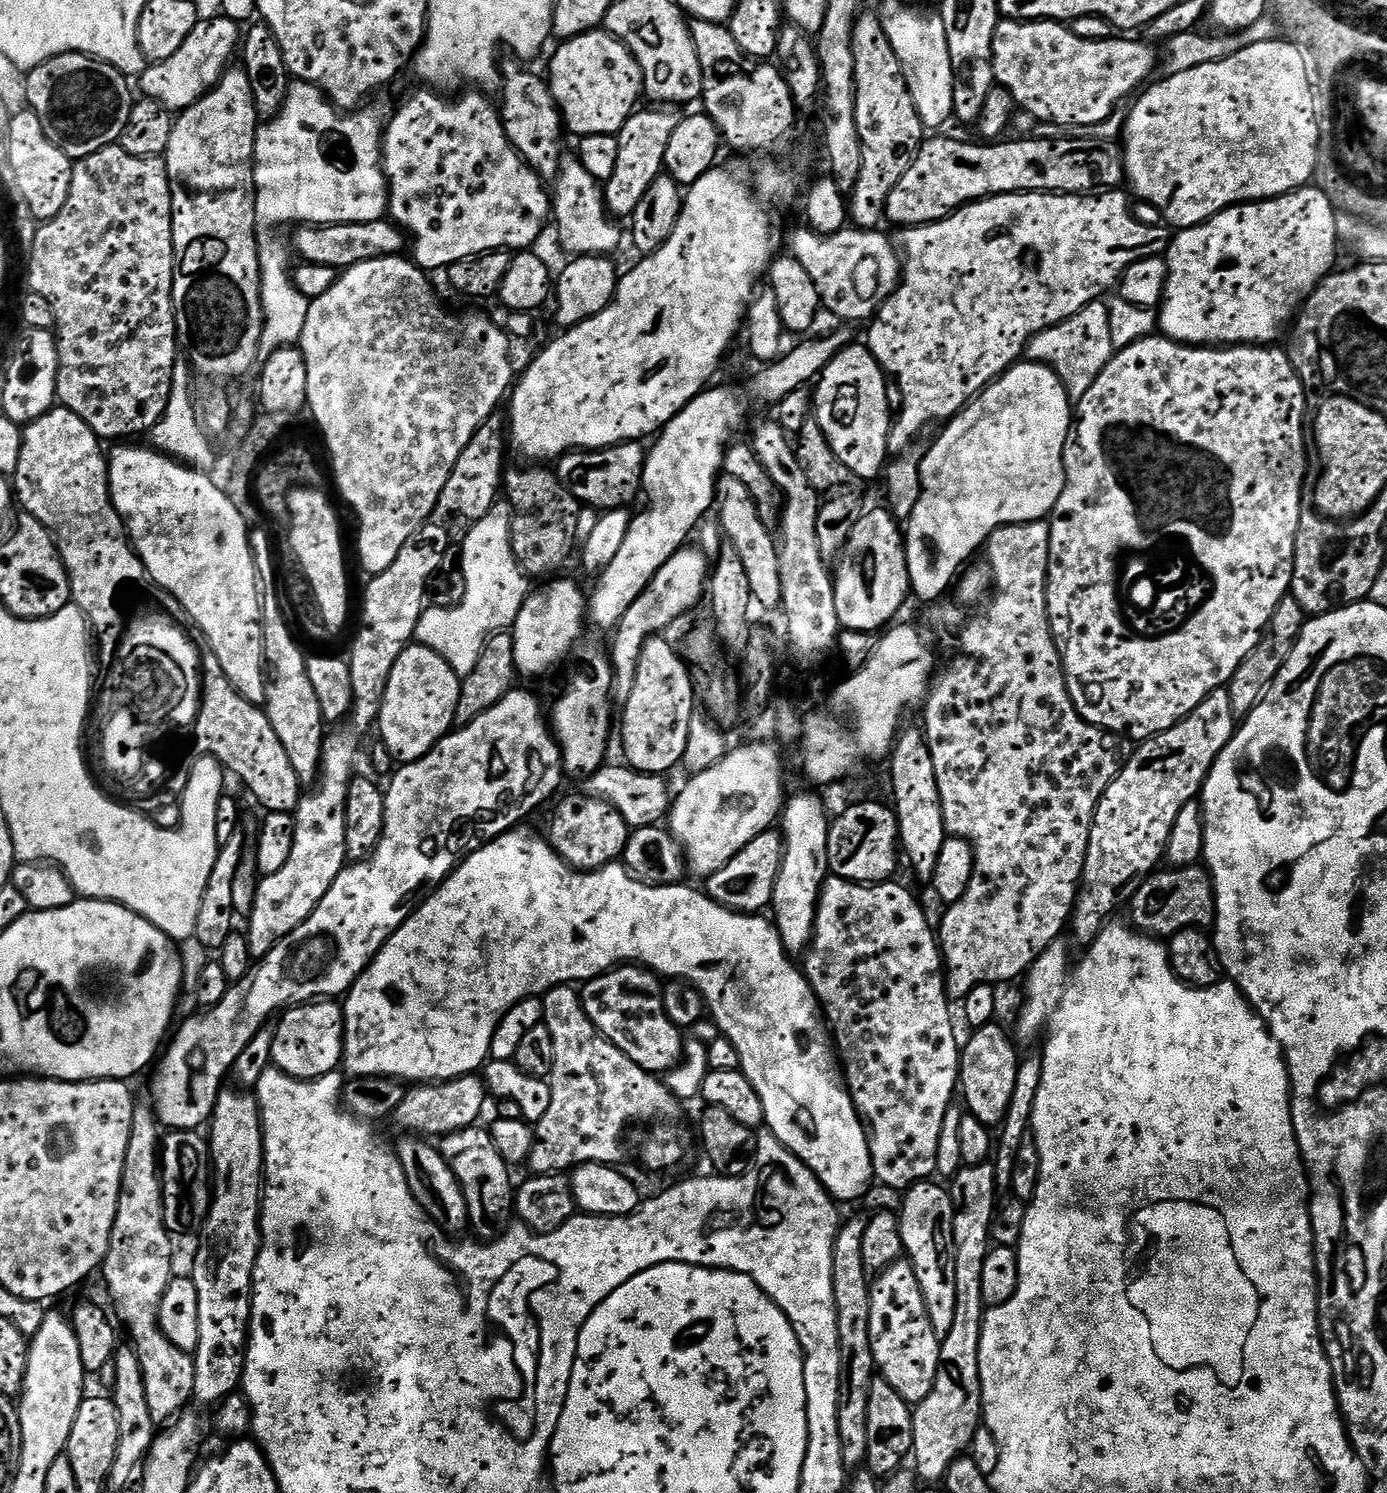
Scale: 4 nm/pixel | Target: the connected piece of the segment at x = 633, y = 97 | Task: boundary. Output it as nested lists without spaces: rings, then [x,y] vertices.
[[[597,30],[595,32],[583,32],[574,38],[563,41],[559,45],[561,48],[552,56],[552,61],[548,64],[546,79],[548,85],[552,87],[552,93],[556,99],[556,107],[560,109],[560,114],[564,118],[567,131],[579,138],[590,134],[610,134],[617,135],[626,126],[626,122],[637,111],[639,100],[644,96],[644,75],[642,66],[632,57],[632,52],[627,46],[613,36],[607,30]]]

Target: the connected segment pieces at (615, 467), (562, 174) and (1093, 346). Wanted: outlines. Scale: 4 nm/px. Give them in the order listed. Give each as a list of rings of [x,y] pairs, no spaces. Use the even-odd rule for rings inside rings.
[[[629,442],[615,444],[613,448],[595,450],[573,450],[559,457],[554,471],[556,476],[574,494],[581,505],[599,510],[623,508],[631,505],[635,496],[639,497],[644,483],[644,457],[646,448],[643,443]]]
[[[568,158],[561,163],[555,177],[554,188],[554,224],[560,227],[560,244],[566,251],[577,256],[608,256],[620,244],[620,228],[610,215],[604,202],[604,189],[601,181],[596,180],[582,166],[578,158]]]
[[[1103,299],[1090,302],[1090,306],[1082,306],[1078,314],[1063,320],[1061,324],[1042,330],[1027,346],[1026,356],[1033,364],[1045,364],[1058,374],[1068,391],[1068,399],[1078,402],[1094,386],[1094,378],[1106,370],[1111,362],[1114,349],[1110,342],[1110,314],[1108,305]]]

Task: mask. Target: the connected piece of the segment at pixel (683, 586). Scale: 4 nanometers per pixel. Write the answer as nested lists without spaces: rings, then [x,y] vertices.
[[[693,546],[679,548],[654,574],[650,586],[633,602],[630,610],[622,614],[620,624],[614,629],[612,640],[612,695],[617,701],[623,702],[630,698],[634,690],[634,674],[638,670],[638,658],[644,643],[651,636],[663,633],[679,616],[684,616],[700,599],[705,599],[706,585],[710,579],[710,560],[707,560]]]

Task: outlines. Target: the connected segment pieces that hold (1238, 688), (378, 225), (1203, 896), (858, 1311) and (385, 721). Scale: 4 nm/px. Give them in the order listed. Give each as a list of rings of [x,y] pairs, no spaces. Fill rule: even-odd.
[[[1289,594],[1278,602],[1278,610],[1270,618],[1258,646],[1250,650],[1248,657],[1238,666],[1234,678],[1226,685],[1230,694],[1230,706],[1232,713],[1237,718],[1249,716],[1250,713],[1264,701],[1264,695],[1268,692],[1268,687],[1278,678],[1278,670],[1286,666],[1286,658],[1290,658],[1290,650],[1294,650],[1296,640],[1304,628],[1306,614],[1302,606],[1298,606],[1295,598]]]
[[[385,218],[382,220],[375,220],[374,222],[350,222],[349,224],[326,224],[323,226],[300,226],[295,229],[296,232],[296,248],[294,244],[294,252],[296,252],[301,257],[299,258],[301,261],[317,264],[318,266],[330,266],[331,268],[337,270],[343,270],[345,268],[353,268],[354,266],[358,266],[358,262],[370,262],[374,258],[386,258],[387,256],[398,256],[401,255],[405,251],[406,248],[406,233],[403,228],[398,224],[392,223],[391,219]]]
[[[1172,866],[1167,870],[1169,872],[1160,870],[1149,875],[1145,879],[1144,885],[1132,896],[1130,901],[1130,909],[1132,908],[1131,927],[1157,938],[1169,938],[1187,928],[1211,929],[1216,923],[1216,891],[1212,885],[1212,875],[1208,873],[1207,867],[1177,868]]]
[[[845,1219],[832,1247],[834,1254],[834,1302],[838,1318],[838,1350],[842,1354],[840,1401],[838,1402],[838,1439],[842,1441],[844,1467],[856,1470],[866,1461],[866,1402],[870,1402],[870,1386],[877,1375],[874,1354],[870,1350],[870,1277],[862,1262],[862,1234],[867,1219]],[[860,1464],[860,1465],[859,1465]]]
[[[419,642],[408,645],[398,662],[394,662],[394,670],[390,670],[390,682],[386,682],[386,694],[378,721],[379,743],[386,746],[393,761],[400,764],[414,762],[426,755],[442,737],[453,731],[460,697],[460,682],[461,677],[457,676],[456,671],[434,650]]]

